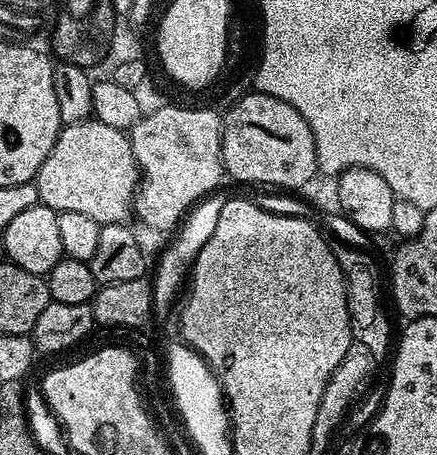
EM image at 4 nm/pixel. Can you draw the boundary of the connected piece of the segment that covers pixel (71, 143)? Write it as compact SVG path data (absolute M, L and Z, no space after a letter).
M91 118L63 127L32 183L38 187L39 201L53 212L73 210L103 225L124 224L131 219L139 179L129 135Z

